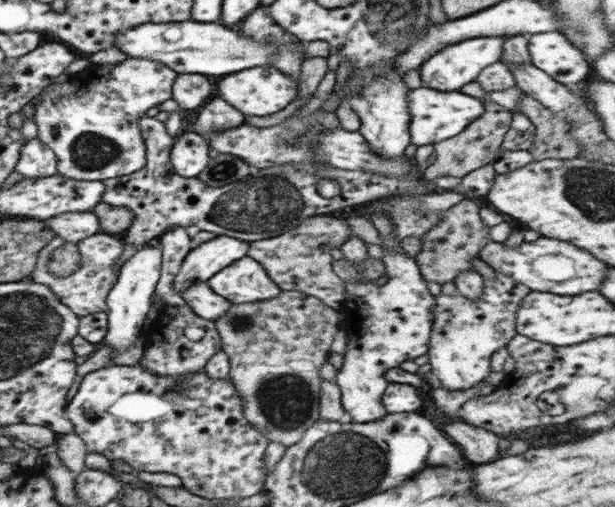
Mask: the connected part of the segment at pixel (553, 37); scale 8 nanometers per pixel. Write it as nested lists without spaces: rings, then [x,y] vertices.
[[[562,32],[537,33],[528,39],[531,63],[553,80],[572,86],[592,74],[589,59]]]

